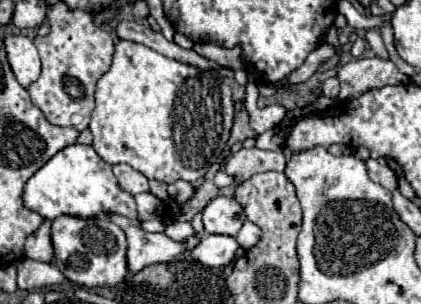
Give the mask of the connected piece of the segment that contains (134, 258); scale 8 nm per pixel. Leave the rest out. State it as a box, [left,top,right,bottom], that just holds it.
[106,213,184,273]

